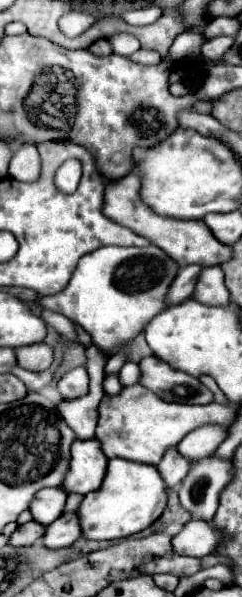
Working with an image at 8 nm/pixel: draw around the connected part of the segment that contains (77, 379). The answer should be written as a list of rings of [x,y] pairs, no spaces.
[[[77,367],[67,371],[57,383],[61,399],[77,399],[89,393],[89,377],[85,367]]]

